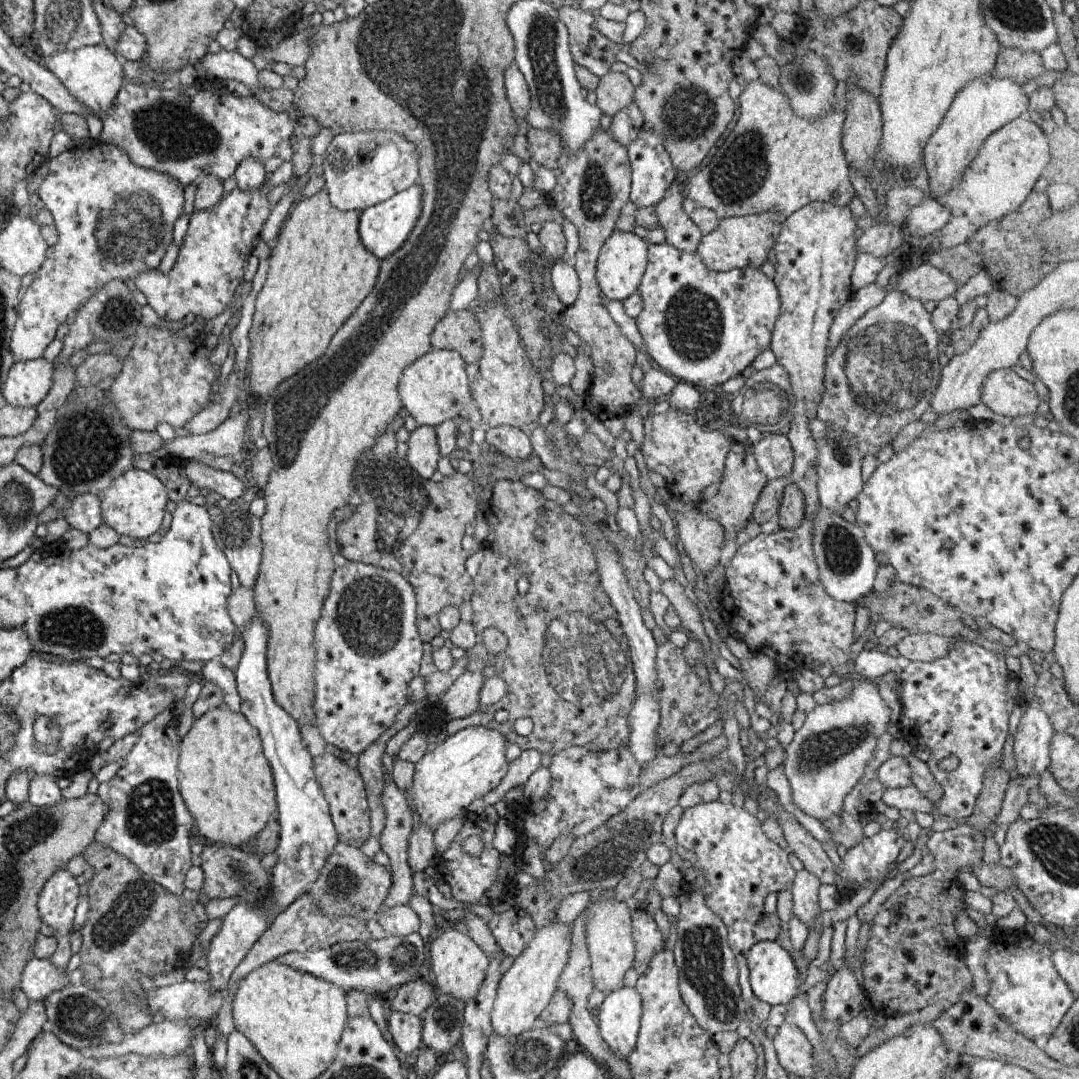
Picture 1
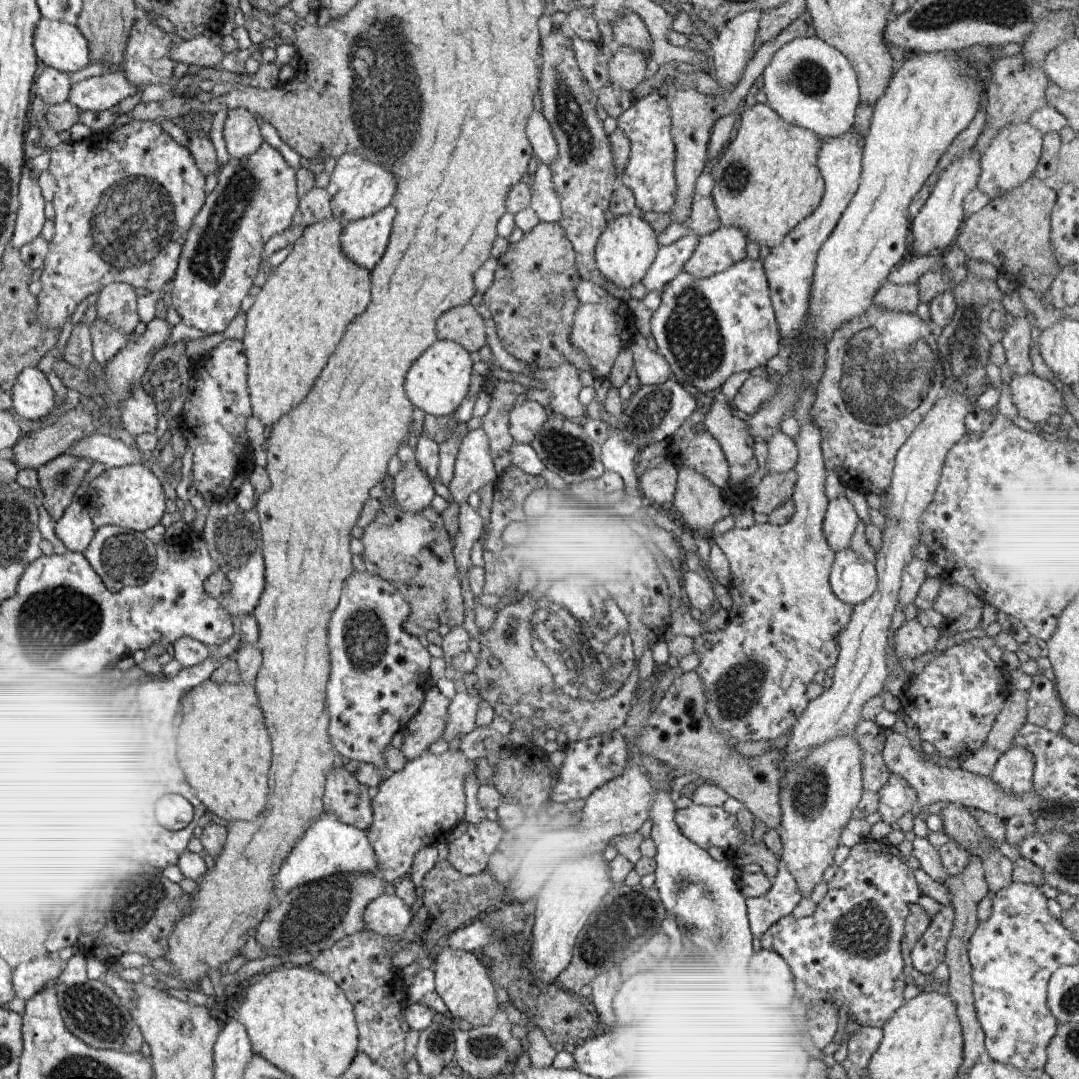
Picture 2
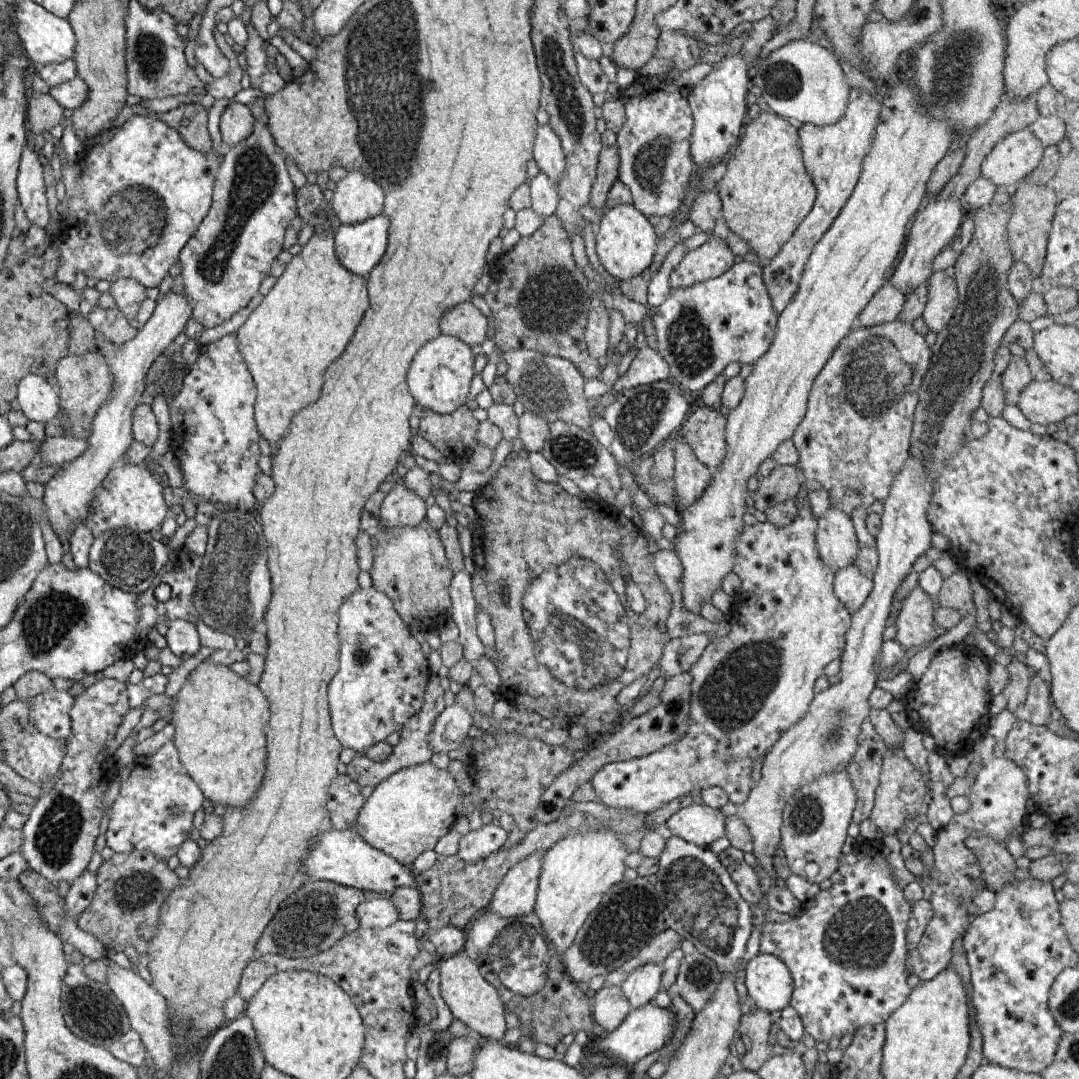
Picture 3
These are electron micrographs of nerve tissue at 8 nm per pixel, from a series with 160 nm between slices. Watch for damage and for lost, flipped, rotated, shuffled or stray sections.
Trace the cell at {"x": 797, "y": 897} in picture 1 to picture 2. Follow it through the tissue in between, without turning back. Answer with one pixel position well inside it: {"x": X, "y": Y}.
{"x": 817, "y": 802}

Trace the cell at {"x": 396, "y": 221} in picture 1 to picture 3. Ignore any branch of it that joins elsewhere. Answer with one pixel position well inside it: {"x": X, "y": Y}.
{"x": 360, "y": 247}

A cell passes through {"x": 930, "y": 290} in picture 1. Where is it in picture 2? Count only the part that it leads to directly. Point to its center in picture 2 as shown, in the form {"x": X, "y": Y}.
{"x": 898, "y": 298}

